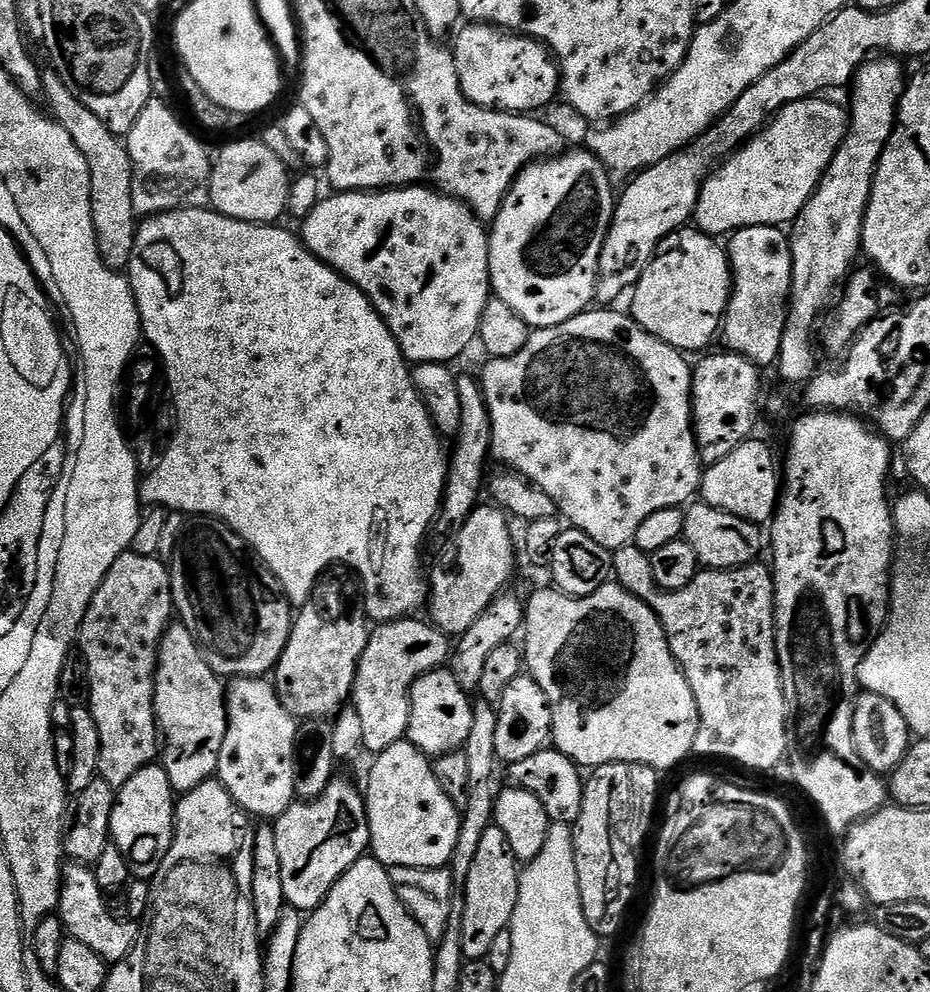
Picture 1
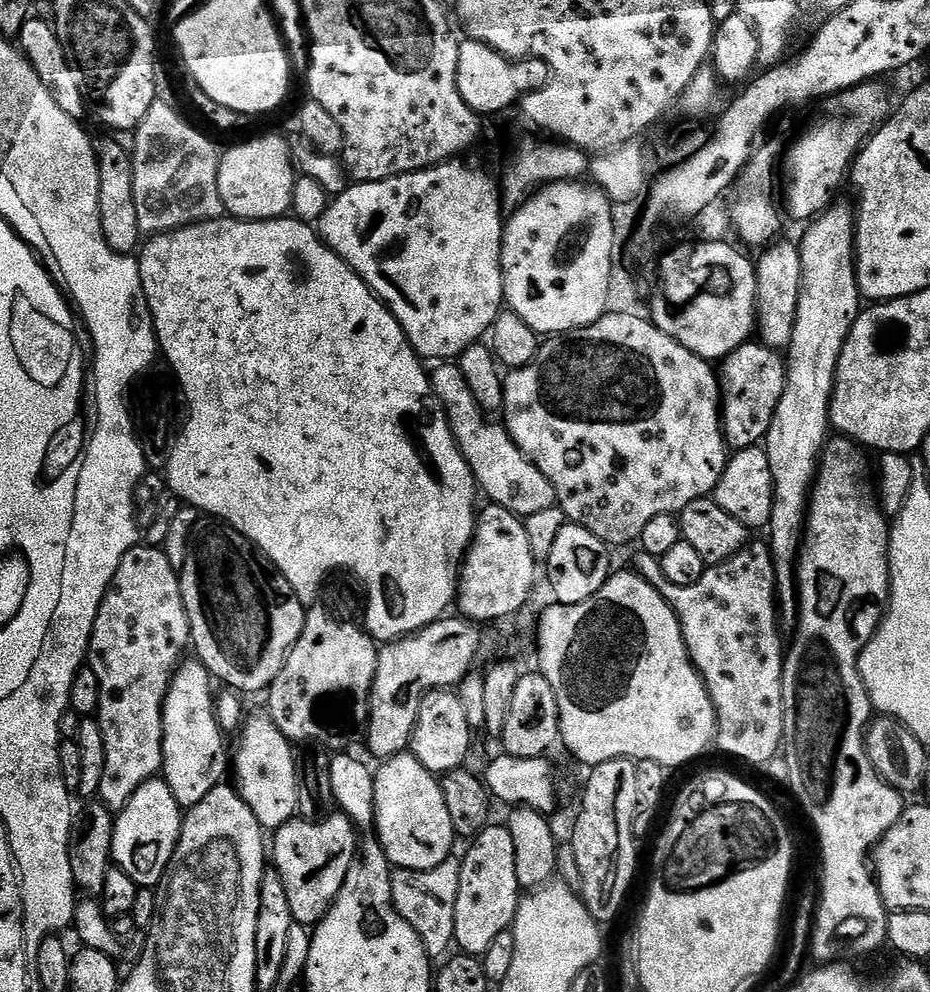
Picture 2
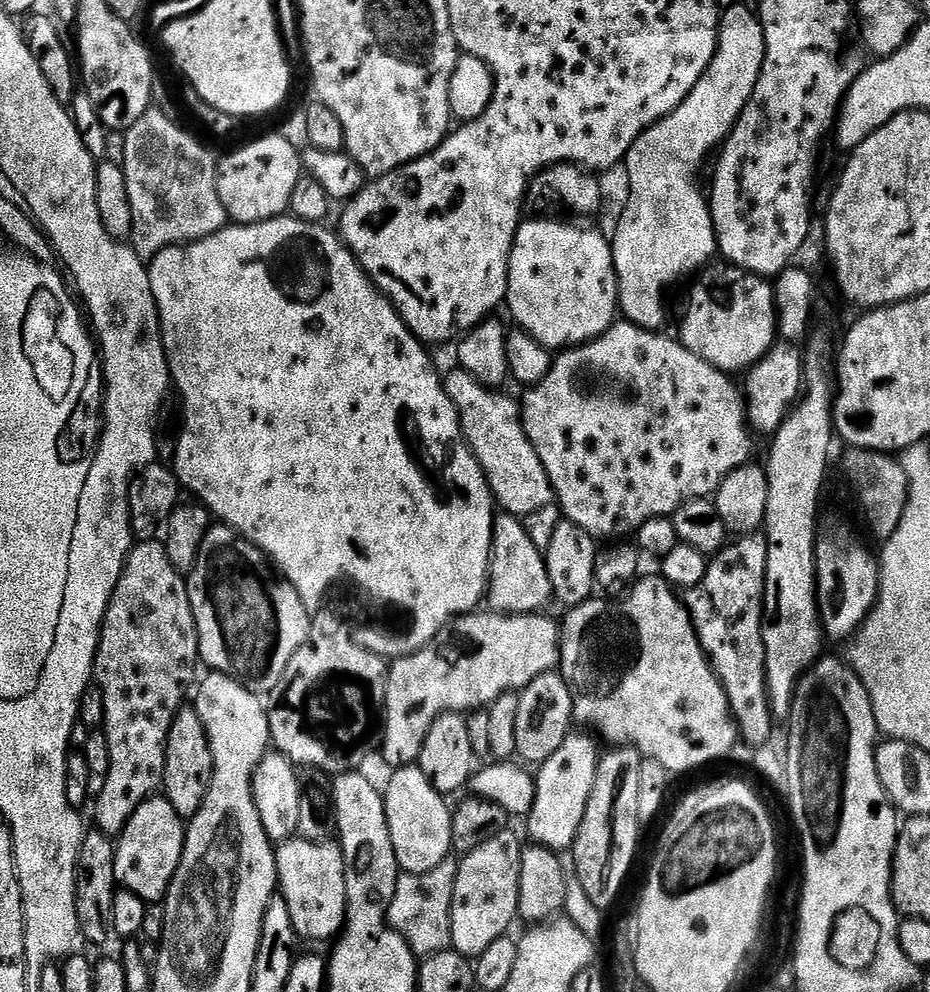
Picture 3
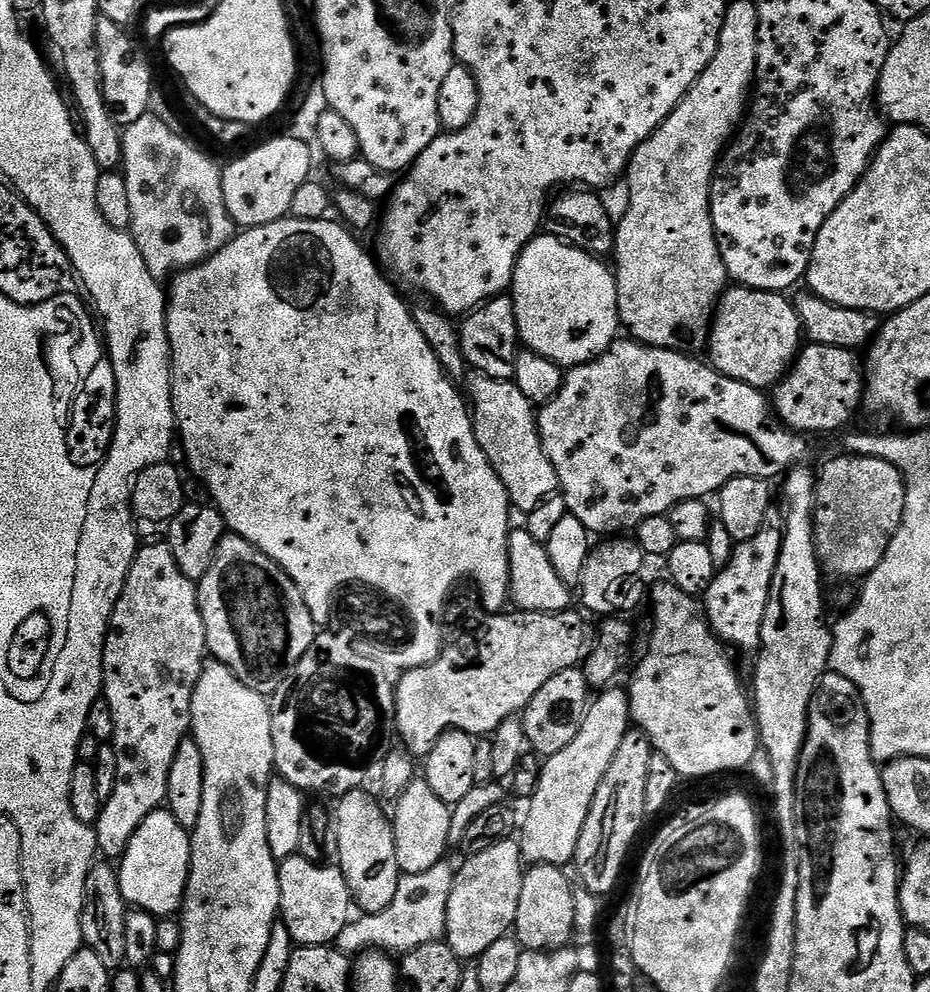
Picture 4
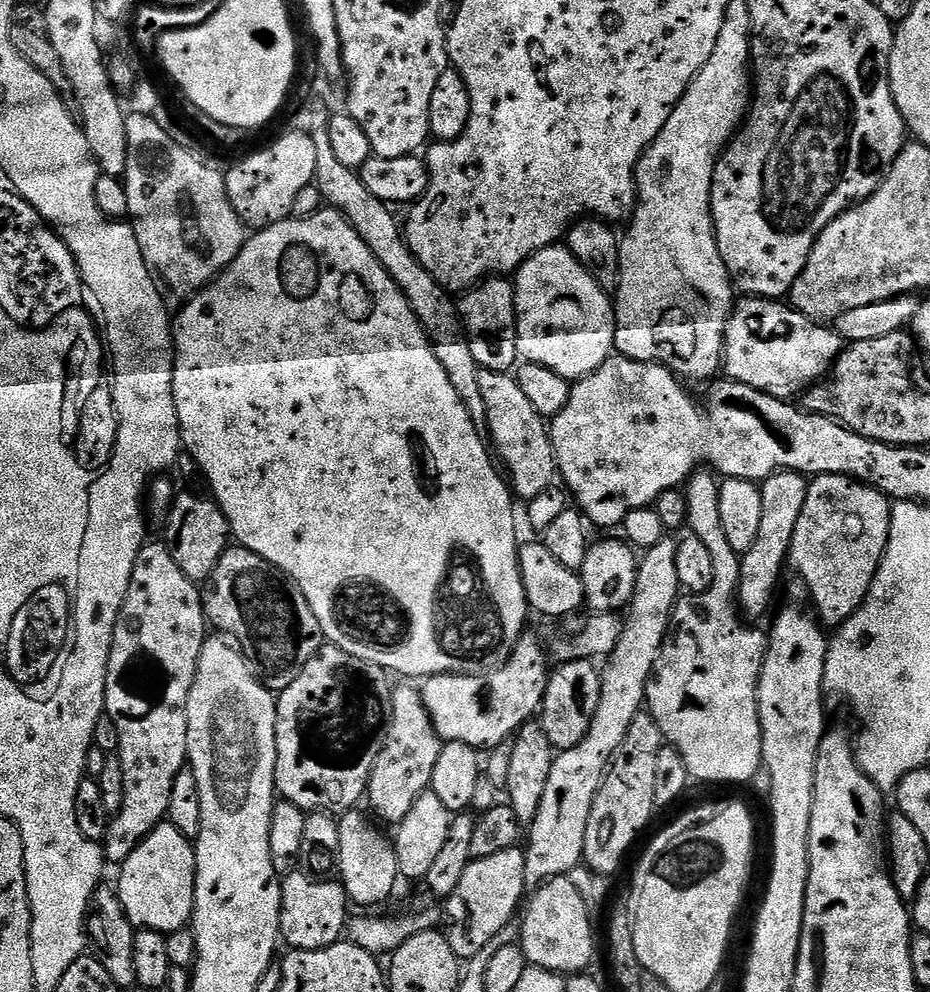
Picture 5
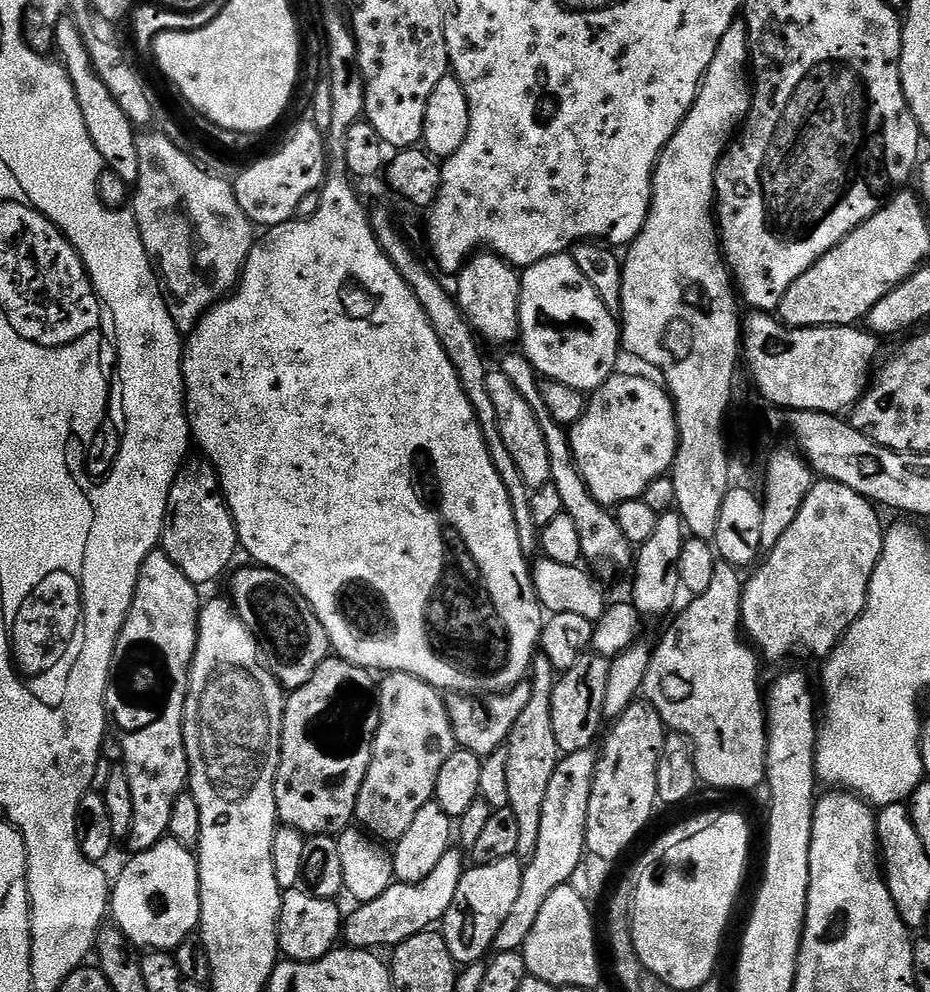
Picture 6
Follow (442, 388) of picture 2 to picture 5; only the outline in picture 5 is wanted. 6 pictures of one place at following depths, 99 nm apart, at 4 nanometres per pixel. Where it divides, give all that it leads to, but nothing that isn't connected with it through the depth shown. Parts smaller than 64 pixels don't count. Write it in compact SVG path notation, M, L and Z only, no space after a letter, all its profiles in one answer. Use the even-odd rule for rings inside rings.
M481 371L480 385L482 398L486 398L488 407L486 430L489 435L492 434L491 443L499 461L501 458L508 467L507 475L510 477L511 491L519 499L521 496L521 501L524 502L538 498L542 490L553 487L558 480L556 455L545 417L540 416L538 410L534 410L534 406L530 406L530 401L522 391L522 386L518 386L515 375L506 372Z

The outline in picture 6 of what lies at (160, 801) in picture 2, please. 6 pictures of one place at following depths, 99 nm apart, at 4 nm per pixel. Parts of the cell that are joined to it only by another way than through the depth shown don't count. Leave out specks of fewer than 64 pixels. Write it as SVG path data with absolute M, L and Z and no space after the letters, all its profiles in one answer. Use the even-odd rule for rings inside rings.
M165 838L158 842L158 846L150 846L150 850L135 853L131 857L132 861L125 866L120 872L120 881L113 883L110 888L110 916L115 927L122 930L122 934L126 934L129 944L140 950L155 950L158 952L172 952L182 943L186 937L193 935L200 926L200 866L197 857L194 855L193 849L182 846L176 840Z

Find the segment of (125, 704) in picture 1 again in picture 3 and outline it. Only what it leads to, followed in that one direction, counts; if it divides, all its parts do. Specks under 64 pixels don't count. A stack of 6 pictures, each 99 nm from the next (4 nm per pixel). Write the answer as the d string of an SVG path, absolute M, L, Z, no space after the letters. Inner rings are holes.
M148 540L145 544L137 543L128 554L128 559L124 561L124 573L120 575L118 586L112 595L110 606L106 610L104 619L104 628L100 631L100 645L96 651L96 670L94 673L95 683L102 692L102 698L105 699L104 721L102 731L106 734L108 745L110 746L110 774L106 778L106 790L95 797L96 804L96 824L95 827L101 832L113 838L119 837L128 823L134 818L134 812L147 800L152 799L161 791L164 783L164 771L166 770L166 754L168 753L168 739L170 732L176 721L176 715L180 709L185 707L188 696L188 687L195 685L198 680L196 676L196 667L201 667L200 643L198 642L198 630L194 620L194 610L190 606L190 594L188 593L188 581L176 569L174 562L170 562L170 554L163 543L156 540Z

